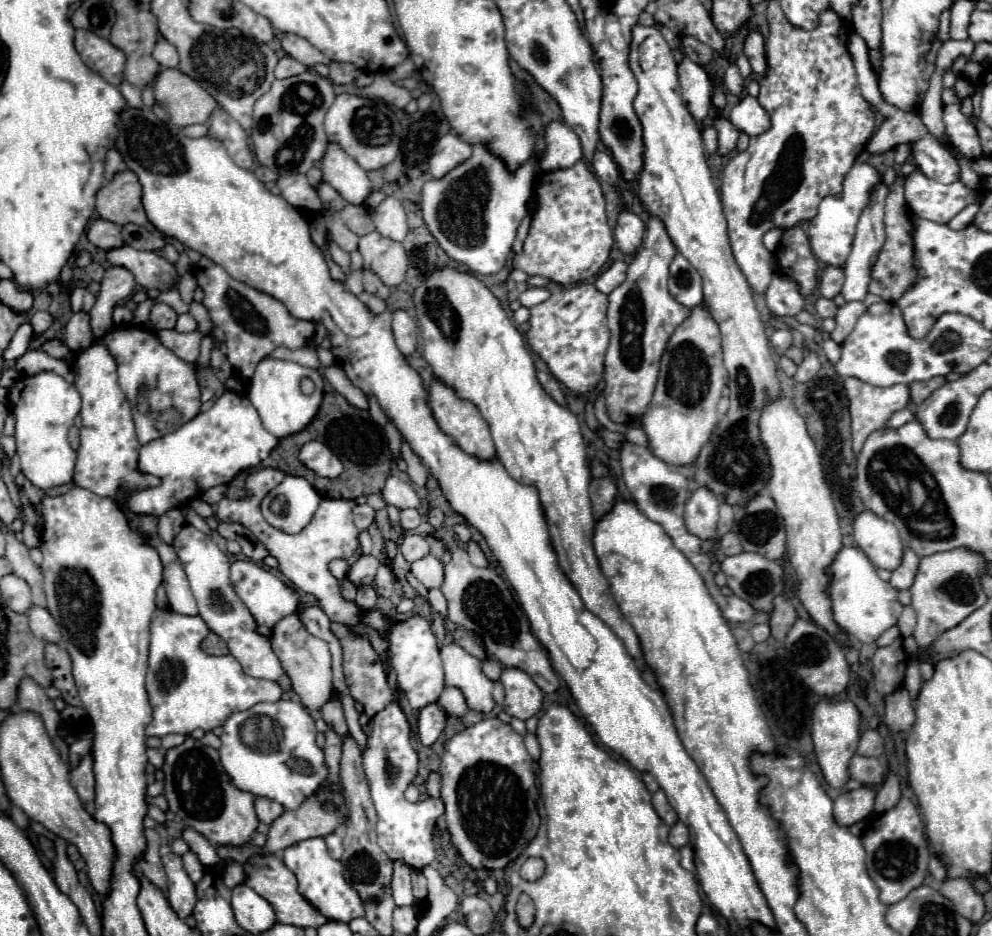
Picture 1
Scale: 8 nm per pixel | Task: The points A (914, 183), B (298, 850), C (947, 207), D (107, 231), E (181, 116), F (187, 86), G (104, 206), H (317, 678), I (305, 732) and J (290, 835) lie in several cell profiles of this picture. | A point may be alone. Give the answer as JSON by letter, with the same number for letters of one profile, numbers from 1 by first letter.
{"A":1,"B":2,"C":1,"D":3,"E":4,"F":4,"G":5,"H":6,"I":7,"J":8}

